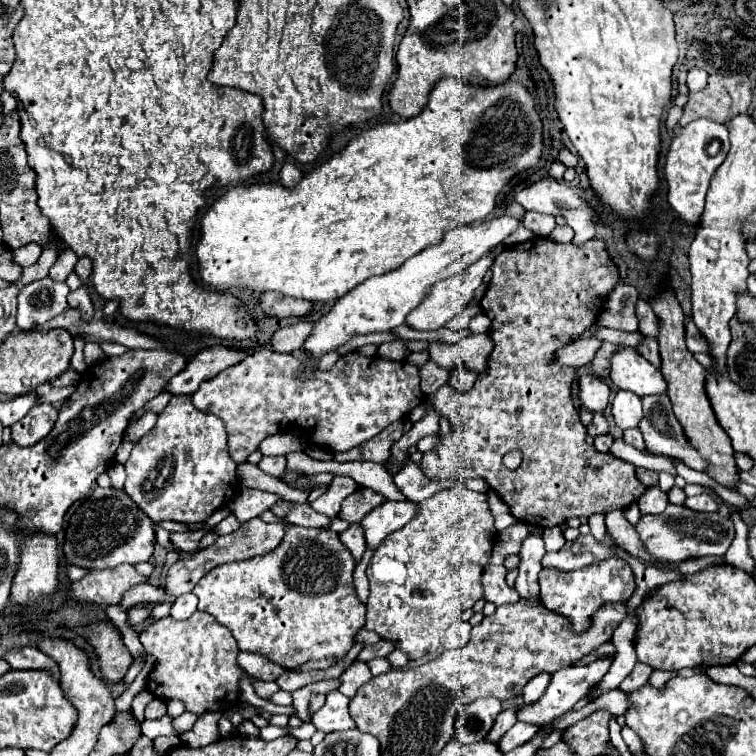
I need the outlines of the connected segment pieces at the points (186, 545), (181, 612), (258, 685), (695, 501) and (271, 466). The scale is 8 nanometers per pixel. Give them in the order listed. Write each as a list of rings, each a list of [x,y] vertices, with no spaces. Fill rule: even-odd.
[[[173,531],[173,533],[171,533],[171,541],[173,541],[179,549],[197,551],[199,541],[201,541],[201,531],[183,531],[183,533]]]
[[[187,593],[183,597],[177,597],[177,601],[171,607],[173,619],[187,619],[197,611],[197,597],[193,593]]]
[[[254,679],[252,684],[255,688],[255,693],[263,699],[268,699],[272,694],[279,690],[279,686],[275,681],[263,682]]]
[[[705,493],[695,495],[695,497],[687,497],[685,499],[685,507],[693,509],[693,511],[705,511],[705,513],[713,513],[717,509],[715,501],[709,495],[705,495]]]
[[[263,457],[261,461],[259,461],[259,465],[257,465],[263,473],[267,473],[267,475],[273,475],[273,477],[279,477],[279,475],[283,475],[285,473],[285,459],[283,457]]]

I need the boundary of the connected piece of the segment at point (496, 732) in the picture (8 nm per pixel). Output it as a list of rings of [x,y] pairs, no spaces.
[[[511,705],[511,707],[503,709],[501,715],[495,719],[495,725],[493,725],[493,729],[489,731],[489,735],[487,735],[485,739],[489,739],[489,741],[499,741],[499,739],[515,725],[519,709],[521,709],[521,705]]]

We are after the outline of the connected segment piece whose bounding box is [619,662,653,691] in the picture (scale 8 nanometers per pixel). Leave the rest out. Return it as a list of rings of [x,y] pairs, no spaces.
[[[638,662],[632,672],[620,684],[619,689],[623,691],[634,691],[645,685],[653,668],[644,663]]]

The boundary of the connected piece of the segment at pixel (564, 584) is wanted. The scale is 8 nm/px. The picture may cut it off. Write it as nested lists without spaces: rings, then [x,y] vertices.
[[[612,557],[607,563],[595,563],[593,567],[583,567],[579,571],[555,571],[543,569],[539,573],[539,587],[541,587],[541,601],[555,613],[565,615],[571,619],[575,631],[583,631],[589,625],[591,613],[609,601],[627,601],[635,593],[635,579],[633,571],[627,562]]]

